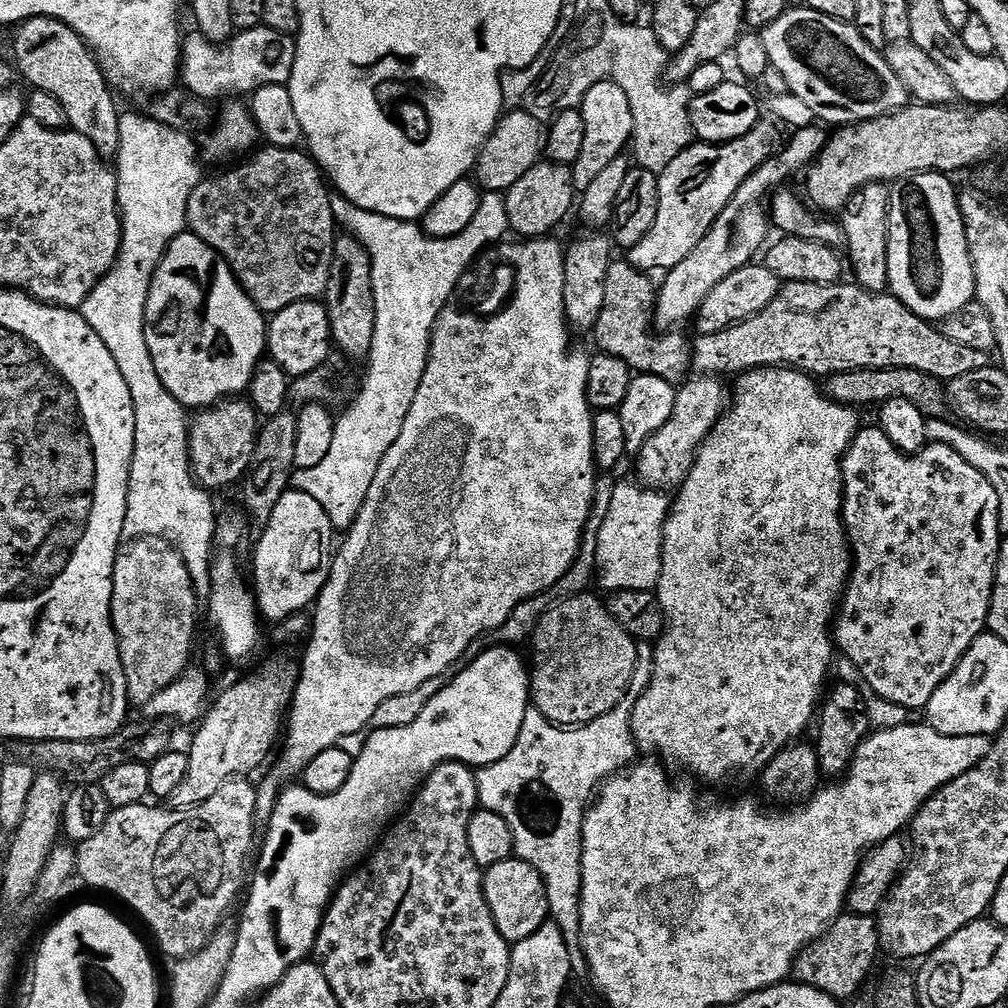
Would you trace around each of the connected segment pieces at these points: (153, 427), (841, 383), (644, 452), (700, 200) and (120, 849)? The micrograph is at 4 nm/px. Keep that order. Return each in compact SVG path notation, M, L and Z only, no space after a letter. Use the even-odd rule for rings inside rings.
M125 111L121 115L120 150L114 157L114 168L118 173L116 189L120 199L120 222L124 226L124 240L120 243L119 260L86 298L82 314L94 330L94 334L98 334L102 342L106 342L106 350L110 350L114 362L118 362L118 370L122 370L122 378L126 378L126 386L130 386L130 398L134 402L136 433L128 483L124 540L163 540L176 549L176 553L186 562L186 566L192 572L192 583L196 585L197 593L208 594L212 590L212 562L218 511L216 512L211 498L208 497L211 496L209 489L200 487L192 474L192 463L188 457L190 416L184 405L178 402L178 398L174 398L174 394L170 394L170 390L162 386L162 378L158 378L158 370L154 370L154 358L150 358L150 346L146 346L144 329L144 307L148 301L156 268L166 254L170 242L174 242L174 238L181 236L188 228L190 194L202 179L198 144L196 148L191 138L193 139L187 131L168 128L148 114L139 116L136 112Z
M871 368L839 372L827 377L826 391L834 402L857 410L863 409L863 404L879 406L894 398L906 398L914 402L914 406L918 406L918 410L922 410L929 421L944 420L950 412L948 393L941 380L909 368Z
M711 376L692 379L679 385L670 422L666 422L666 426L662 426L658 434L654 434L644 443L642 450L635 457L635 479L647 489L679 489L694 467L696 457L700 455L700 448L707 442L708 435L716 429L720 417L729 407L729 393L728 396L724 393L724 388L720 385L723 383L719 379Z
M767 122L756 124L754 130L750 130L750 134L729 144L696 142L691 148L682 150L682 154L678 154L678 158L674 158L674 162L670 162L670 166L666 166L666 170L659 173L658 218L654 218L654 226L650 230L650 234L646 234L646 238L642 238L642 242L638 242L638 246L627 249L628 263L635 266L639 272L664 274L668 269L678 266L678 262L682 262L682 258L687 258L690 250L694 250L694 246L698 246L698 242L708 233L710 226L714 226L718 214L722 214L722 210L728 205L730 198L734 198L738 186L742 186L742 182L746 182L746 178L750 178L750 174L754 174L754 170L758 170L758 166L765 164L777 151L777 125L772 124L767 124Z
M248 778L231 780L214 794L214 798L202 802L197 808L169 810L167 807L151 808L150 803L143 802L109 811L106 826L102 826L94 838L76 848L79 879L84 879L100 892L109 892L125 900L148 923L149 930L156 935L166 955L183 958L201 952L227 921L224 919L228 911L235 906L240 891L242 896L250 880L250 861L258 844L258 788L250 781Z

